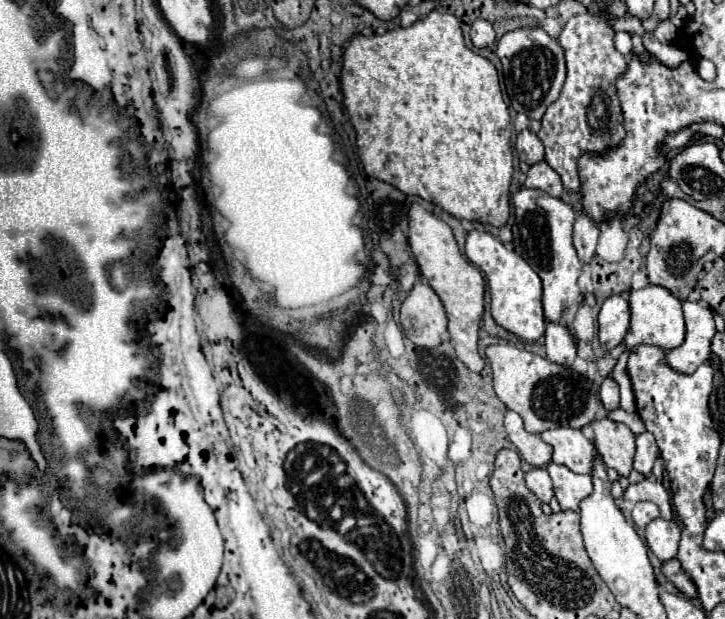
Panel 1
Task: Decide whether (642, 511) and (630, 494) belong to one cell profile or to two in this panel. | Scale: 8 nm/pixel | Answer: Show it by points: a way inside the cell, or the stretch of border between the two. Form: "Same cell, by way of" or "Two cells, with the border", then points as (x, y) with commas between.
Two cells, with the border (631, 505), (635, 505), (637, 502), (642, 501), (654, 502), (659, 507), (660, 517)

